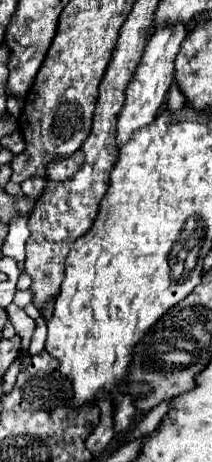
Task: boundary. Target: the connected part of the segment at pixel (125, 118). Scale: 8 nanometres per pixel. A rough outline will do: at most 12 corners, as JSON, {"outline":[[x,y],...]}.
{"outline":[[160,27],[126,87],[116,147],[148,127],[174,81],[186,27]]}

